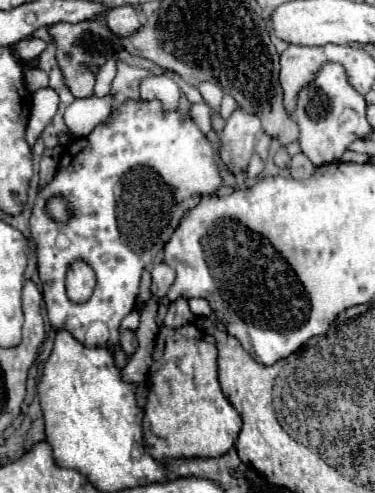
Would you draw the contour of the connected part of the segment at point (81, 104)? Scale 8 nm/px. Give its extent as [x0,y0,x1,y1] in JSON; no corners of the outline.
[64,95,114,137]

